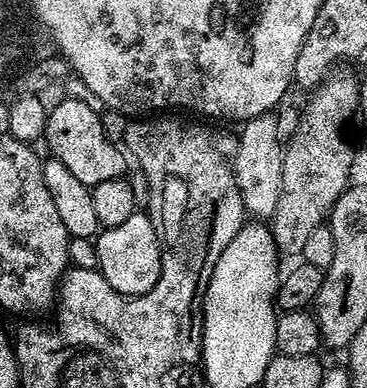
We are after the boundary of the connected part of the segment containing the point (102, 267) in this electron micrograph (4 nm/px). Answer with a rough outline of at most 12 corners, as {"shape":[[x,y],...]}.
{"shape":[[136,211],[99,232],[97,272],[133,299],[162,270],[153,220]]}

